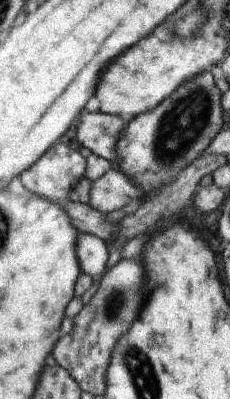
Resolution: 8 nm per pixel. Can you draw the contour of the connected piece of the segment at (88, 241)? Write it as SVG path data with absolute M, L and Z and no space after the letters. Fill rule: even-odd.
M80 232L75 237L75 256L79 271L90 277L96 277L104 269L108 251L98 237Z

